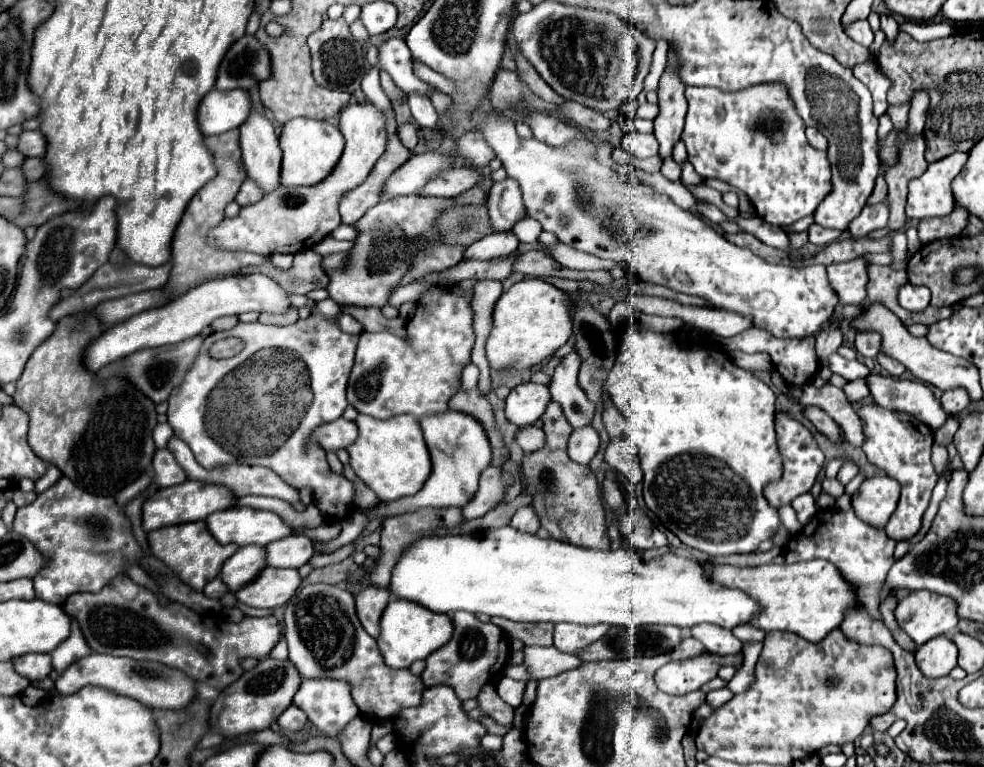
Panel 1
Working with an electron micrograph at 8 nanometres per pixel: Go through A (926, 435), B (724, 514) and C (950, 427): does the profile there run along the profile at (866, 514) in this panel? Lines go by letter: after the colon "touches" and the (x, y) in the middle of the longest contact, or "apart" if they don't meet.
A: touches (899, 493)
B: apart
C: apart

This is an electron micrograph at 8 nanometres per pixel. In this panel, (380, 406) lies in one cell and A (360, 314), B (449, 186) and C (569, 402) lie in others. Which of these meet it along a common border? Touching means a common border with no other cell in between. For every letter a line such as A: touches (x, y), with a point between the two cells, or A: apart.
A: touches (374, 331)
B: apart
C: apart

